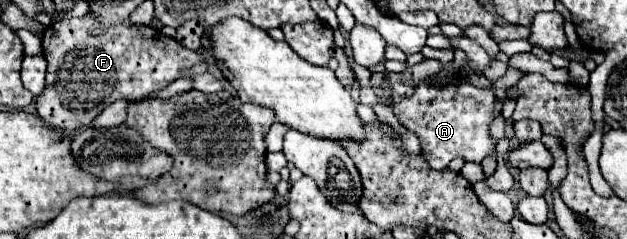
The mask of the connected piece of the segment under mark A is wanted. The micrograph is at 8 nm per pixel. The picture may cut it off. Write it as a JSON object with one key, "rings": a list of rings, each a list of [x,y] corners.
{"rings":[[[453,75],[447,85],[425,83],[415,87],[413,95],[407,99],[395,103],[391,97],[379,97],[379,103],[391,107],[399,123],[421,137],[423,157],[437,171],[445,169],[455,157],[461,157],[469,163],[481,163],[485,157],[497,155],[495,139],[489,133],[489,125],[493,121],[491,89],[479,89],[467,83],[463,77]]]}

